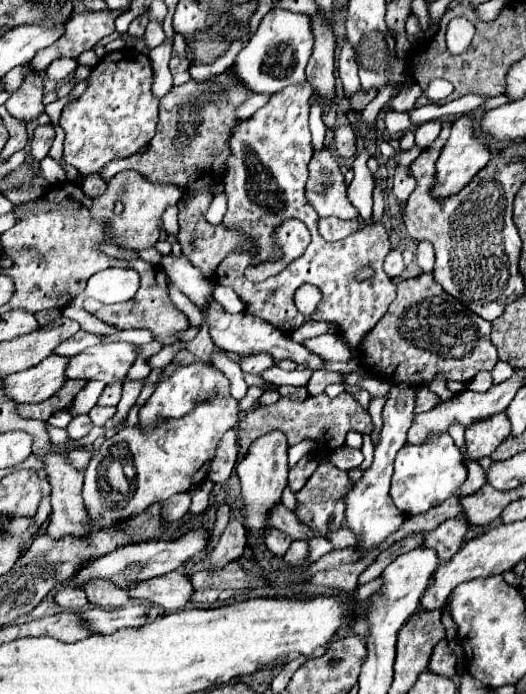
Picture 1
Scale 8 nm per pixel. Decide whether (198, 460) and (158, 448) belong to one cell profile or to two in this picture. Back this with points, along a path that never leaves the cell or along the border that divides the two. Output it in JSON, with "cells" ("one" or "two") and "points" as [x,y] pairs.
{"cells":"one","points":[[170,465]]}

